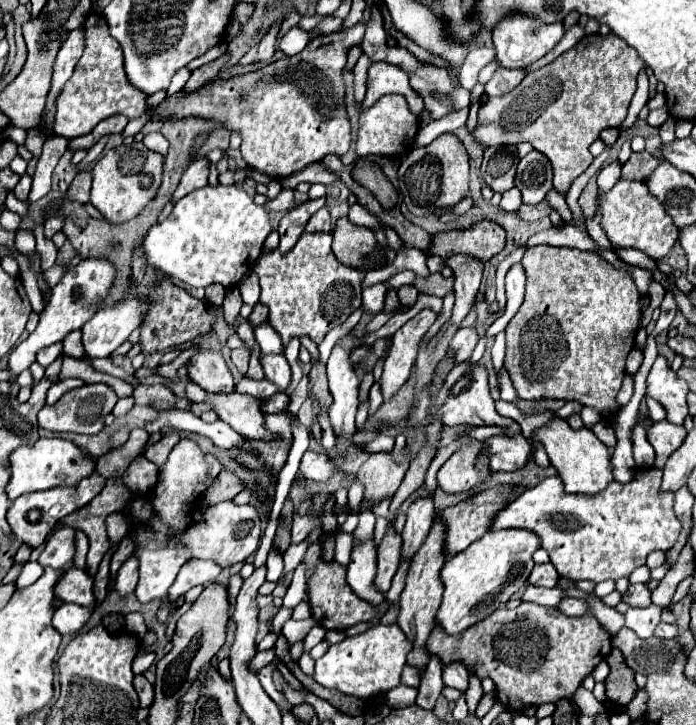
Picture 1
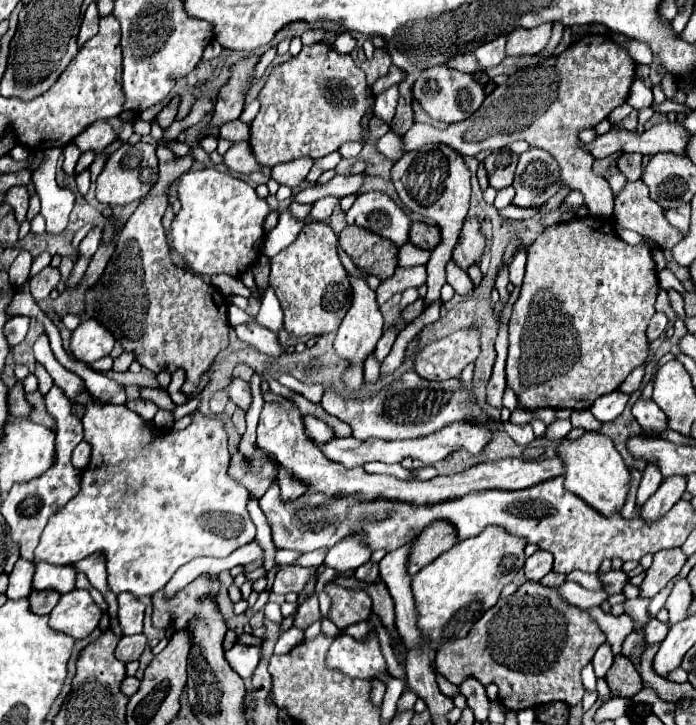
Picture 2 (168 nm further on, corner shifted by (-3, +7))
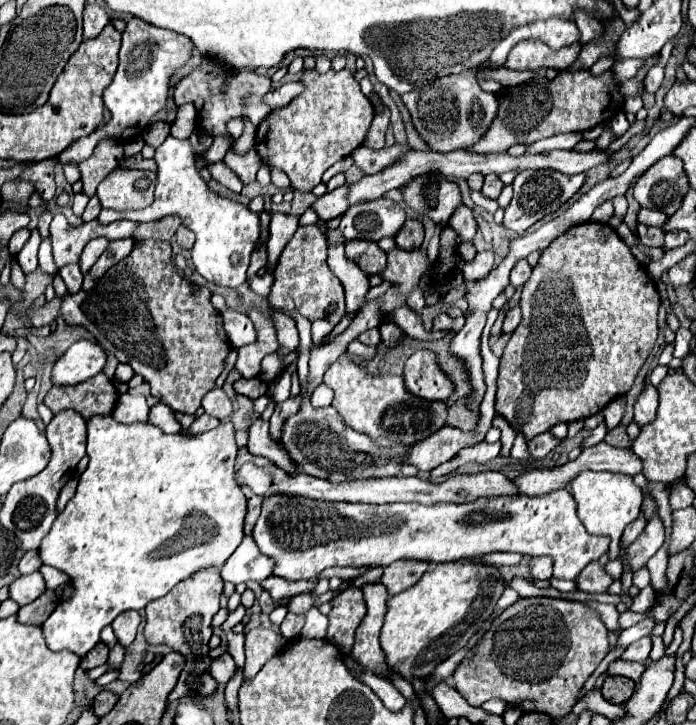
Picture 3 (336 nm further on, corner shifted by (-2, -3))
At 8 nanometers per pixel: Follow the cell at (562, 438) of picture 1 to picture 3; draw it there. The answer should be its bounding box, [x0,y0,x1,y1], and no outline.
[571,470,643,560]

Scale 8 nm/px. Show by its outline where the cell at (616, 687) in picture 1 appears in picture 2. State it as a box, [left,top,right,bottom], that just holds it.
[606,656,642,696]

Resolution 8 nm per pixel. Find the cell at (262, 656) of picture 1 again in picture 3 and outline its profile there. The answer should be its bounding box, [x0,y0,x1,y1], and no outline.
[211,654,237,684]

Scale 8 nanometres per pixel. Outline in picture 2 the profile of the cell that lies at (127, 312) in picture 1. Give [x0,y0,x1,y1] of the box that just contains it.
[70,318,116,364]

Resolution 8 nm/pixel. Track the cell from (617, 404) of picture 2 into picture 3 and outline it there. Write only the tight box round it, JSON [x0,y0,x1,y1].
[583,422,607,448]

